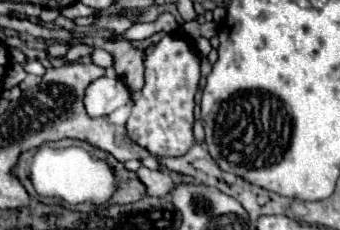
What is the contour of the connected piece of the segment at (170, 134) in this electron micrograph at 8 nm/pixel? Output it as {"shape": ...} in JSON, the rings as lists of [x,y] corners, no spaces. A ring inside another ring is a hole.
{"shape":[[[166,34],[156,48],[144,56],[146,84],[132,102],[126,132],[132,142],[156,158],[182,156],[194,146],[194,92],[200,80],[200,58],[194,44],[182,34]]]}

